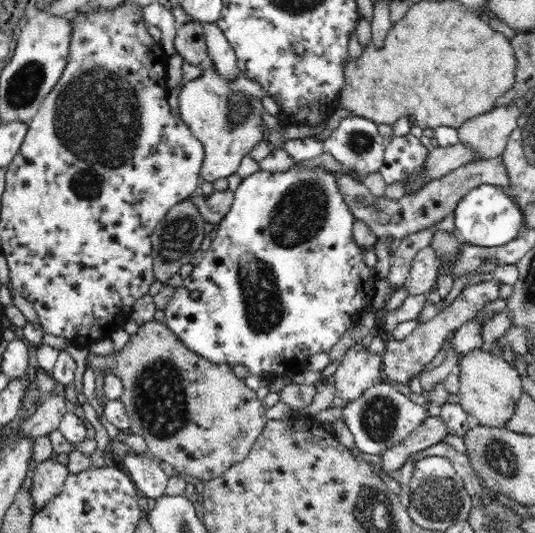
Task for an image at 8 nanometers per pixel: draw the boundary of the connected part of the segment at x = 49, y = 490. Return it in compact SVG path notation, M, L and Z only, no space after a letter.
M58 459L42 461L34 469L34 477L32 477L34 509L40 511L46 503L50 503L50 499L54 499L62 491L68 477L70 477L70 469L66 463L60 463Z

